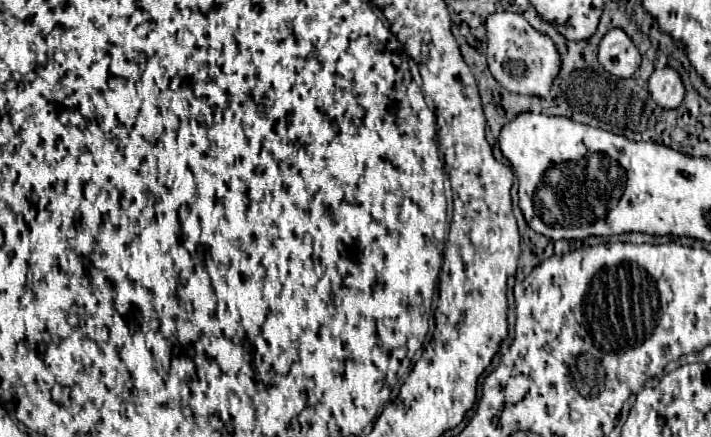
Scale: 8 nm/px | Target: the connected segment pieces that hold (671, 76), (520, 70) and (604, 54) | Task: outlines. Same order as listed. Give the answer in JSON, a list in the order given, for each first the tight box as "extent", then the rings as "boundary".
[{"extent":[648,69,684,109],"boundary":[[[658,69],[650,75],[648,91],[660,109],[676,109],[684,99],[684,85],[680,75],[670,69]]]},{"extent":[486,11,560,97],"boundary":[[[496,11],[486,17],[486,39],[488,39],[488,67],[492,77],[510,93],[546,97],[550,93],[552,79],[558,75],[560,57],[550,37],[534,31],[530,23],[510,11]]]},{"extent":[598,29,640,77],"boundary":[[[612,29],[600,41],[598,61],[610,75],[632,77],[640,65],[640,53],[622,29]]]}]

